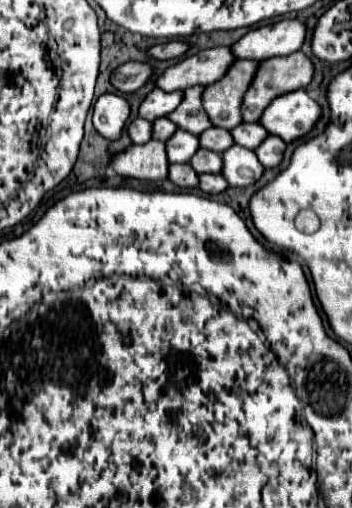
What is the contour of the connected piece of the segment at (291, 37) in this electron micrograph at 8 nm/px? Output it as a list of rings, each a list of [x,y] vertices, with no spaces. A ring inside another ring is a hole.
[[[280,20],[262,28],[250,30],[232,50],[236,58],[268,60],[272,56],[288,56],[298,52],[306,40],[306,24],[300,20]]]

